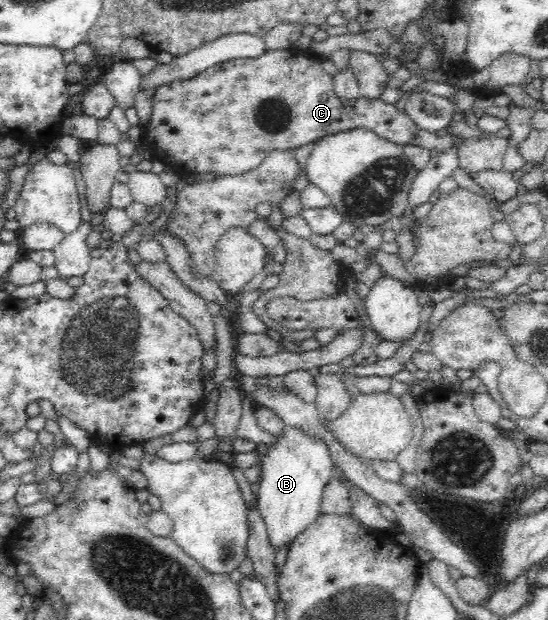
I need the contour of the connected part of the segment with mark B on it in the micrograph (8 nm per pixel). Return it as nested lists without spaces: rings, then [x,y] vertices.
[[[284,426],[274,442],[268,446],[267,455],[261,457],[263,465],[256,503],[267,528],[267,540],[276,553],[282,547],[289,547],[317,519],[321,512],[323,487],[335,474],[335,469],[323,440],[309,436],[303,430]]]

